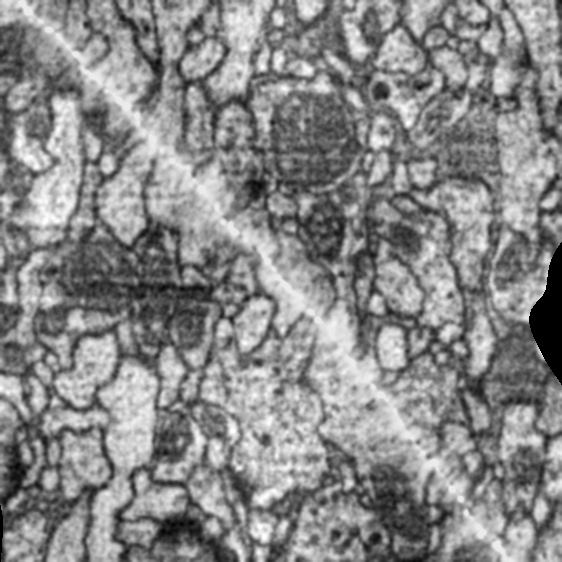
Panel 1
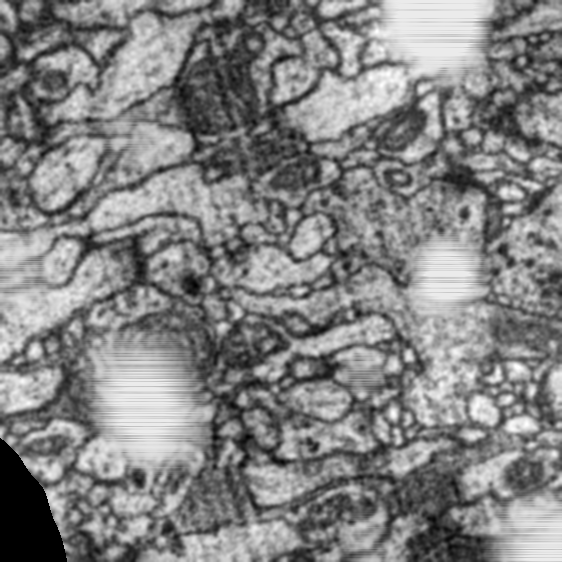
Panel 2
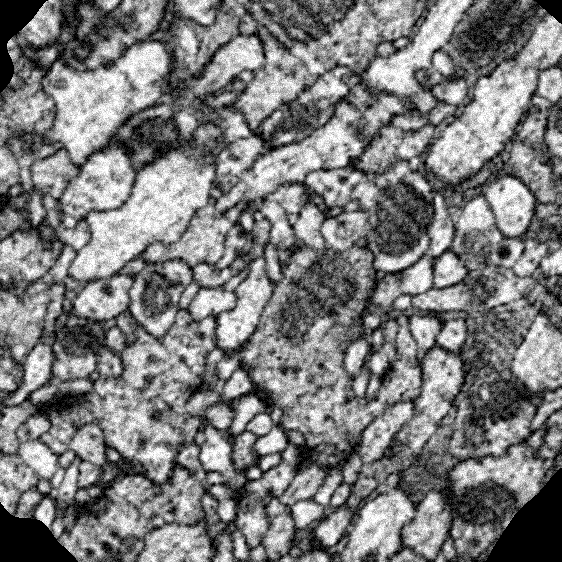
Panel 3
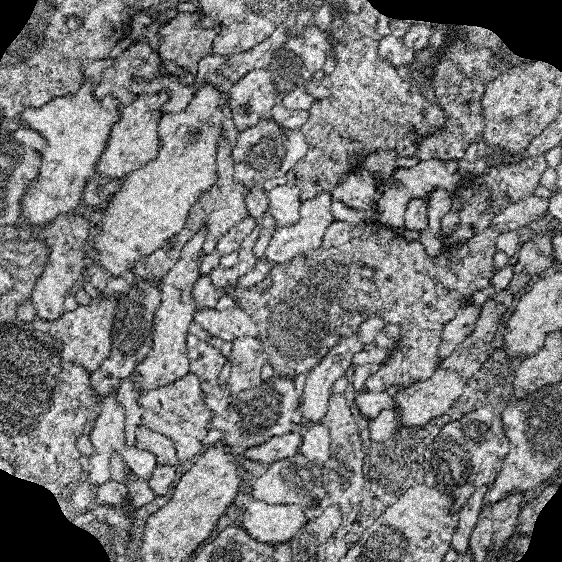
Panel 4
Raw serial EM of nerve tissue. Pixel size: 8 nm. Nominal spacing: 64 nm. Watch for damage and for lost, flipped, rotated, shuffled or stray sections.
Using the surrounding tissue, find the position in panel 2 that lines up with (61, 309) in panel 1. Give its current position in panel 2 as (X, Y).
(240, 57)

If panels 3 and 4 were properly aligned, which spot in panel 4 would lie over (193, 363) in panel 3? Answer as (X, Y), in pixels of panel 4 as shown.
(335, 174)

